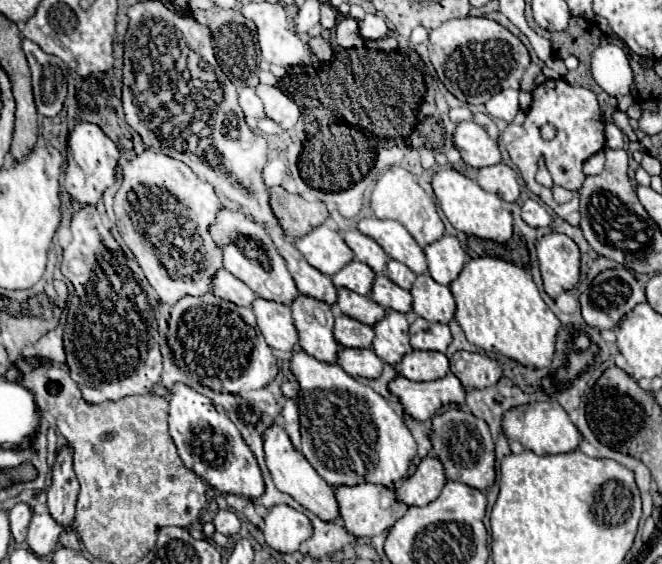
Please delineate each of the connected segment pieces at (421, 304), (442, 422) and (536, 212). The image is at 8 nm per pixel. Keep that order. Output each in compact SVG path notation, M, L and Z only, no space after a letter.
M429 274L417 276L413 288L413 312L429 322L449 324L455 316L455 300L449 286L435 282Z
M447 408L431 418L431 444L433 456L441 460L449 480L463 482L471 488L487 492L495 482L495 446L487 424L471 412Z
M525 200L523 206L523 220L533 226L533 228L539 228L539 226L549 226L551 224L551 216L547 212L547 208L535 200Z

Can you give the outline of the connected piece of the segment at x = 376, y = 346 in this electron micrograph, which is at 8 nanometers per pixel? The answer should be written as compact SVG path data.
M387 310L385 318L379 320L375 326L373 338L373 352L387 364L397 364L405 354L413 348L409 344L409 322L405 314Z

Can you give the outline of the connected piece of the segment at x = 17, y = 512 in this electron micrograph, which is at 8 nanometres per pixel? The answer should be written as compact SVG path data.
M17 504L11 512L9 512L9 526L11 526L11 536L17 544L21 544L27 536L27 526L29 526L29 520L31 520L31 510L27 504Z

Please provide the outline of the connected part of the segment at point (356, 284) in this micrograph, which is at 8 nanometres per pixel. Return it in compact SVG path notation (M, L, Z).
M353 260L333 276L333 284L337 288L349 288L361 296L369 296L375 276L375 270L371 270L367 264Z

